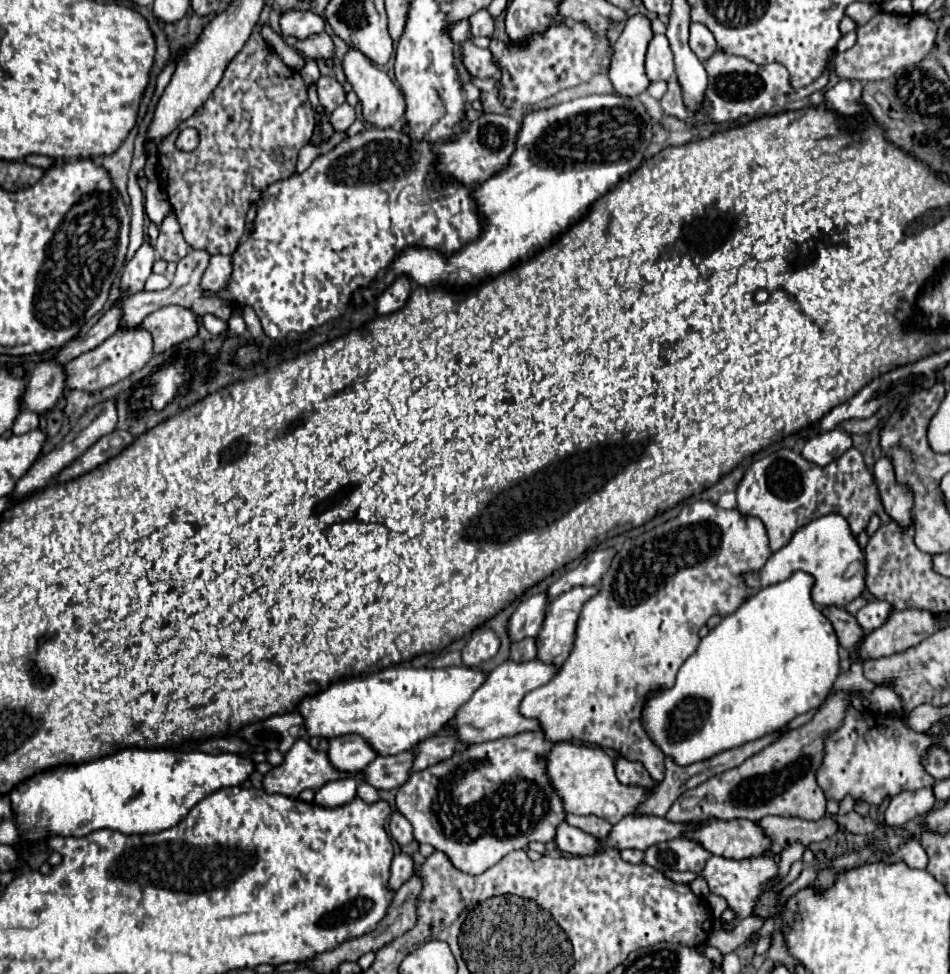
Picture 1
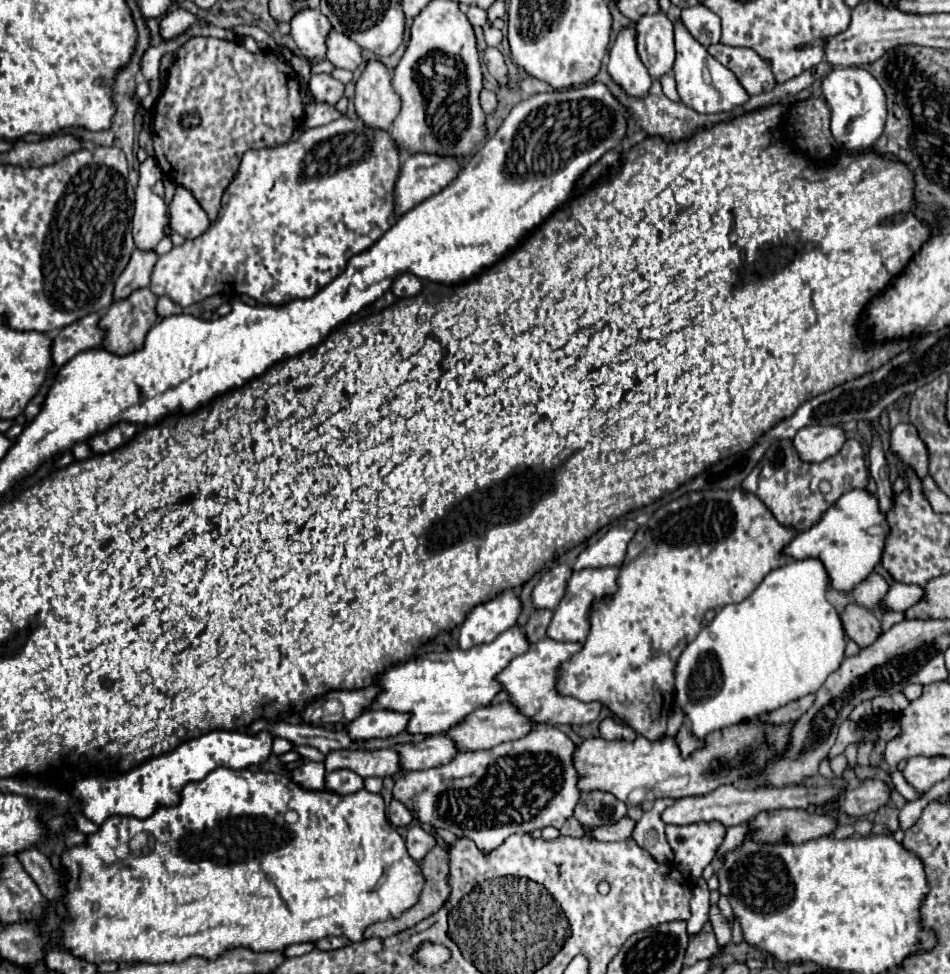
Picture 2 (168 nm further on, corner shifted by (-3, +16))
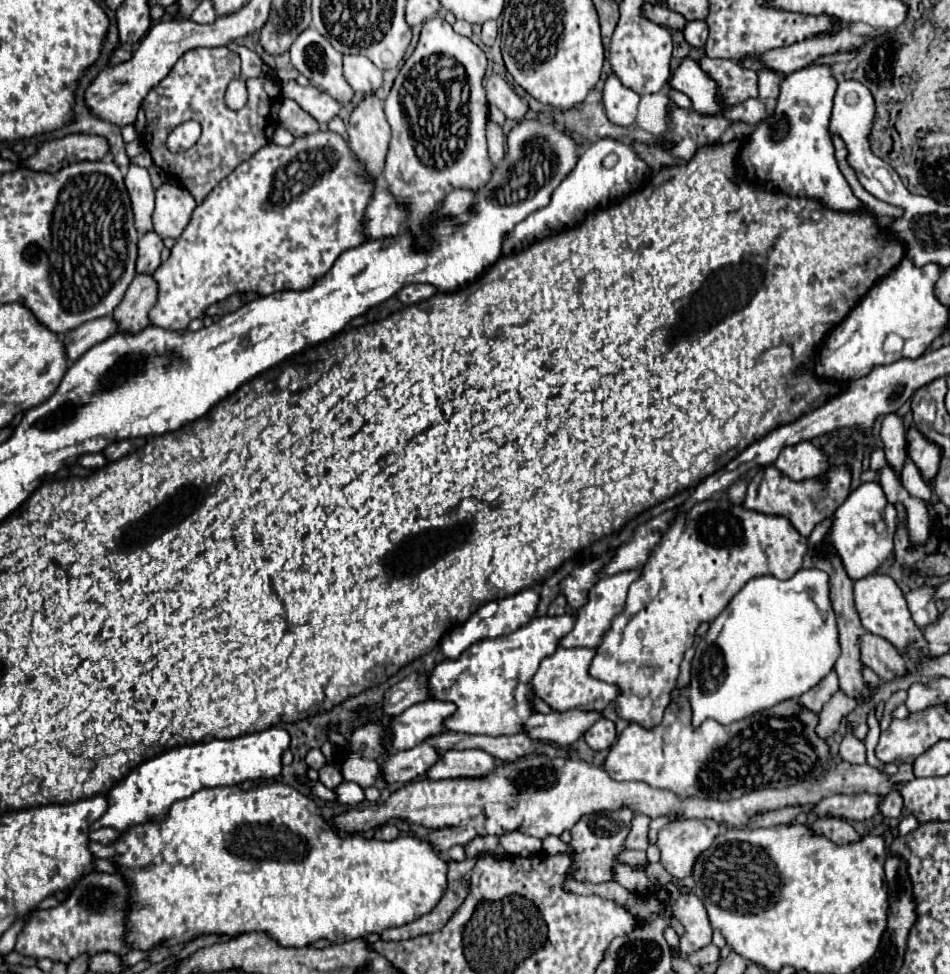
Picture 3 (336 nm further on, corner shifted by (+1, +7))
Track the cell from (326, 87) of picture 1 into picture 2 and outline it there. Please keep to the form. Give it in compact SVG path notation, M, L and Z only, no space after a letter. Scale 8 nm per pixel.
M329 74L311 76L307 86L309 86L313 100L325 102L325 104L331 104L331 106L335 106L339 102L339 98L343 96L343 84L335 78L331 78Z

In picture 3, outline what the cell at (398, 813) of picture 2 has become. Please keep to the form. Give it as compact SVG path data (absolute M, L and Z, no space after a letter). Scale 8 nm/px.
M391 823L383 825L383 827L375 833L375 839L383 839L383 841L393 841L393 839L397 839L397 837L399 837L399 829L397 829L395 825L391 825Z

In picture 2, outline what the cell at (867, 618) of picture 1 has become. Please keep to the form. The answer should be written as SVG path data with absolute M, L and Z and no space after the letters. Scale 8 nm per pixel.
M895 582L895 584L891 584L891 588L889 588L887 596L885 596L885 606L891 612L907 610L907 608L915 606L917 602L921 602L923 598L925 598L925 588L923 586Z

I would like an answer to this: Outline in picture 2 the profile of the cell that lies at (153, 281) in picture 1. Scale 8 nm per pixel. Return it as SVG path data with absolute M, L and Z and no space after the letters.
M341 116L327 126L305 128L297 140L289 140L281 146L245 152L245 156L239 164L239 170L235 172L233 180L229 182L229 186L223 192L221 210L219 210L217 218L209 224L209 228L201 236L197 236L193 240L185 240L185 244L181 244L181 246L173 246L171 252L163 254L157 260L153 274L151 274L151 284L149 284L151 292L157 296L167 296L183 308L191 306L195 302L201 302L207 296L221 294L221 292L247 294L261 304L281 304L281 300L297 300L297 298L315 296L325 284L329 284L329 280L337 278L345 270L349 256L369 248L369 244L373 244L373 240L377 240L377 236L383 236L393 226L393 220L397 220L393 216L393 180L397 180L397 168L399 168L397 156L399 156L397 146L393 144L391 136L385 130L371 130L365 124L361 124L361 120L353 122L347 116Z

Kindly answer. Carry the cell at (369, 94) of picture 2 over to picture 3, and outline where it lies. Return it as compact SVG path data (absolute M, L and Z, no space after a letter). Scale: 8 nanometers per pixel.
M371 93L353 109L349 117L349 147L365 165L367 173L377 177L383 171L391 127L383 113L383 101Z

